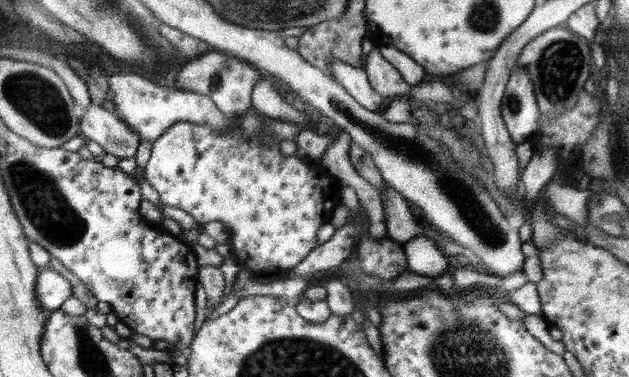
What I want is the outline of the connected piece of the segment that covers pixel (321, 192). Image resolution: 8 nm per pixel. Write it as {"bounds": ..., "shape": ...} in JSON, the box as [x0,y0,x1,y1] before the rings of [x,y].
{"bounds":[144,104,341,276],"shape":[[[253,104],[245,114],[229,120],[231,124],[226,129],[177,122],[152,143],[144,179],[160,194],[163,204],[184,210],[198,224],[205,225],[214,220],[226,224],[232,255],[242,268],[251,269],[259,276],[280,276],[298,266],[318,246],[318,230],[329,222],[333,209],[340,204],[341,186],[318,164],[306,162],[295,154],[282,154],[280,138],[272,140],[272,137],[262,135],[266,119]]]}

